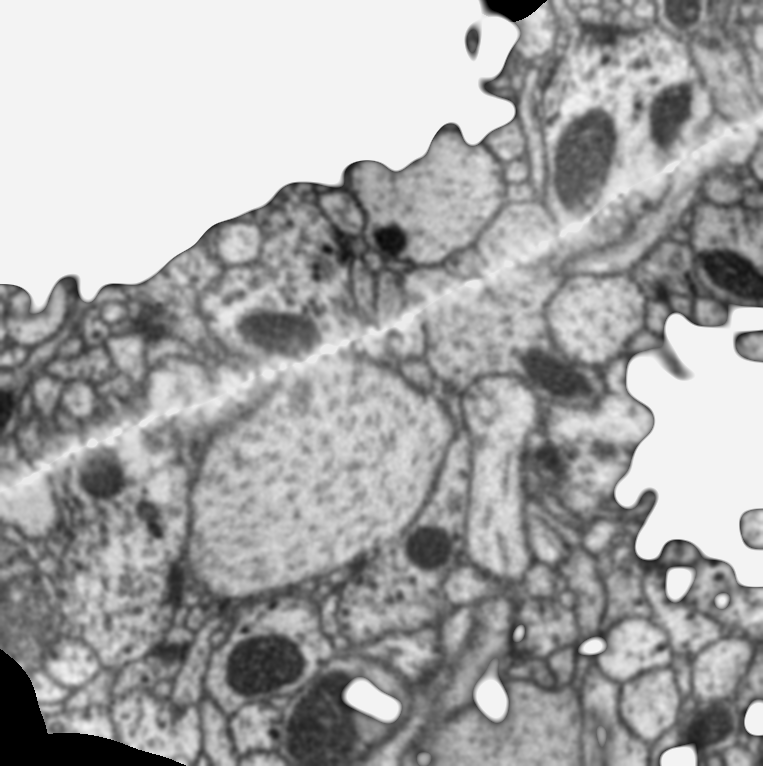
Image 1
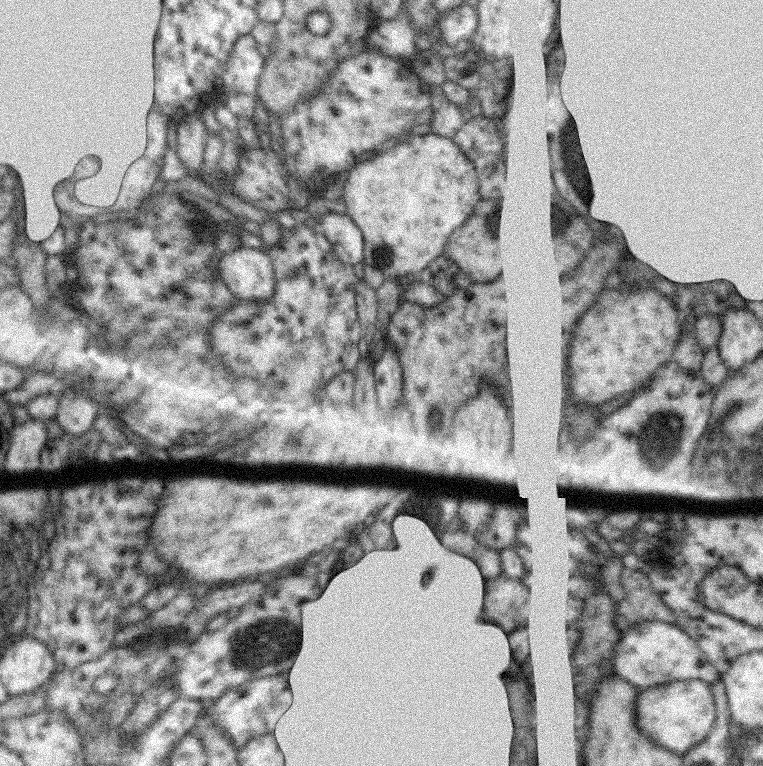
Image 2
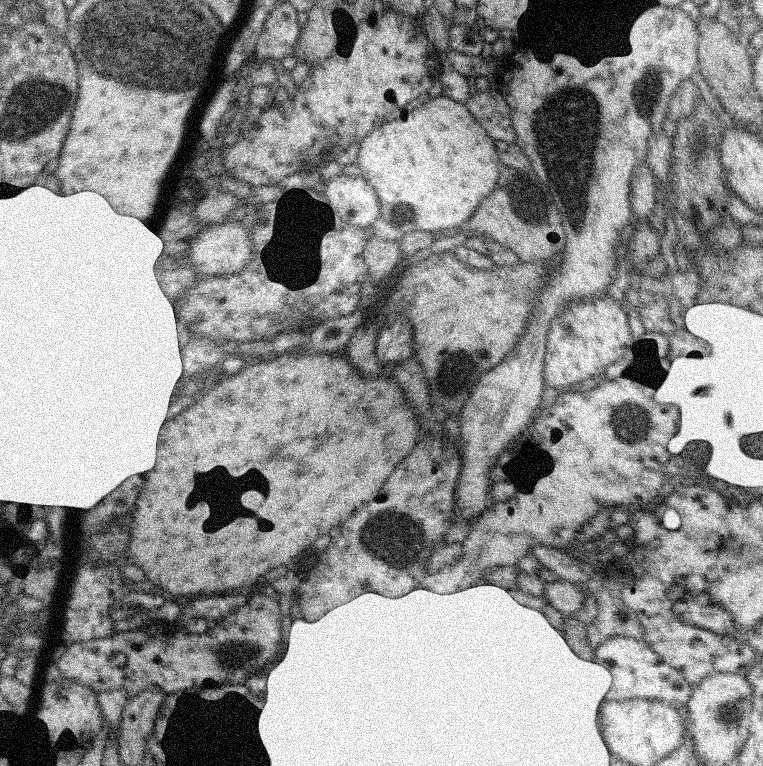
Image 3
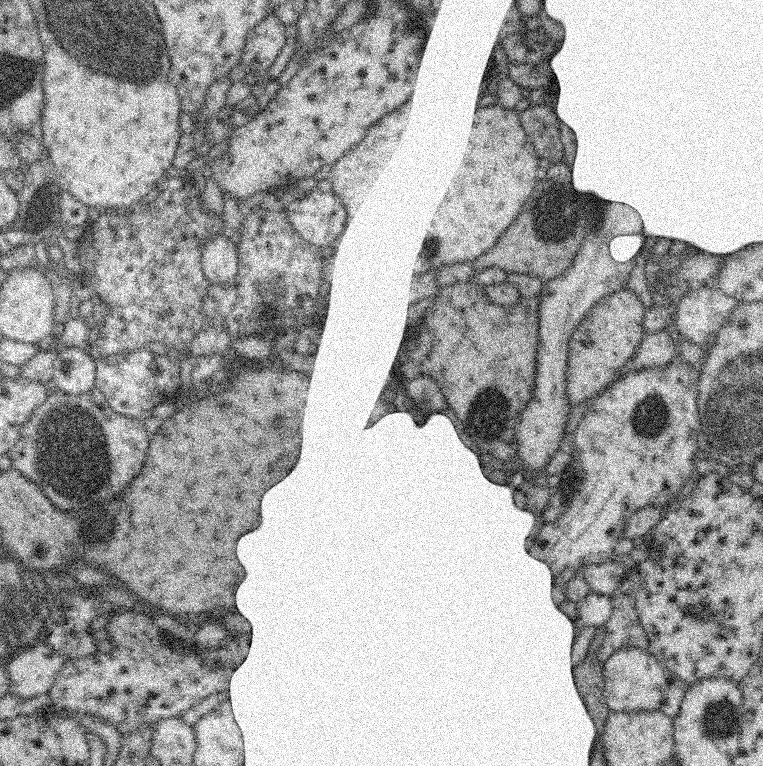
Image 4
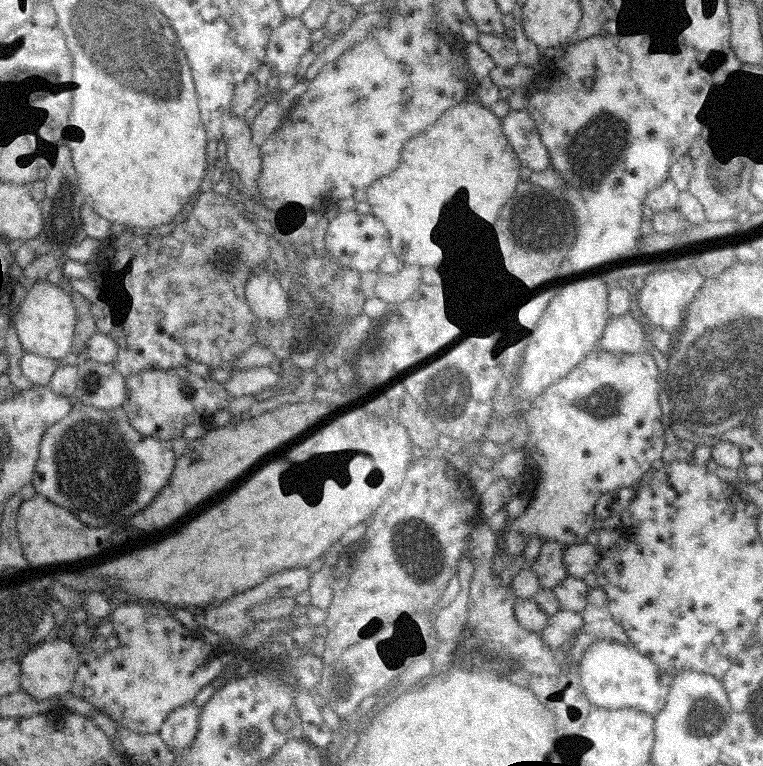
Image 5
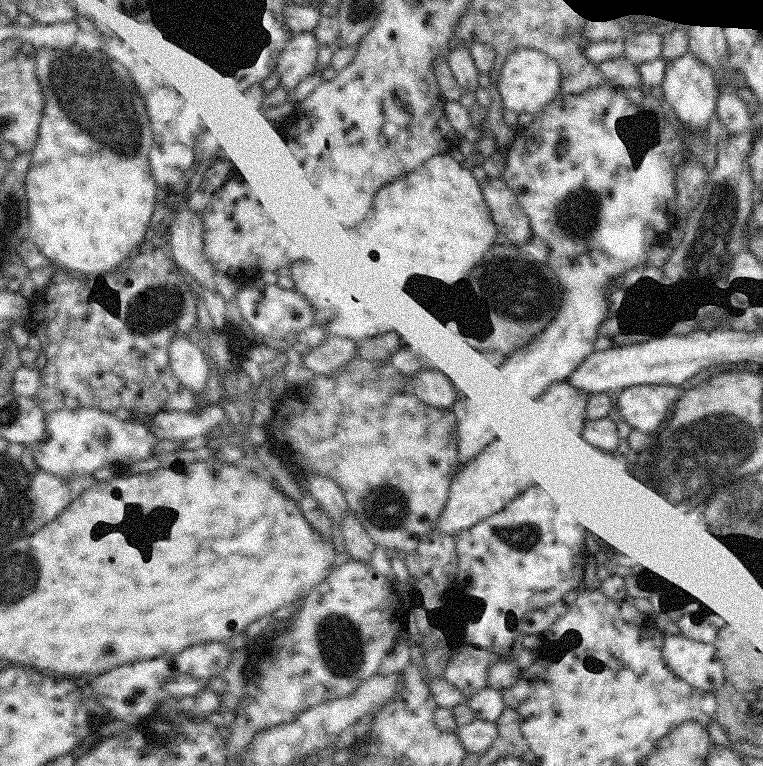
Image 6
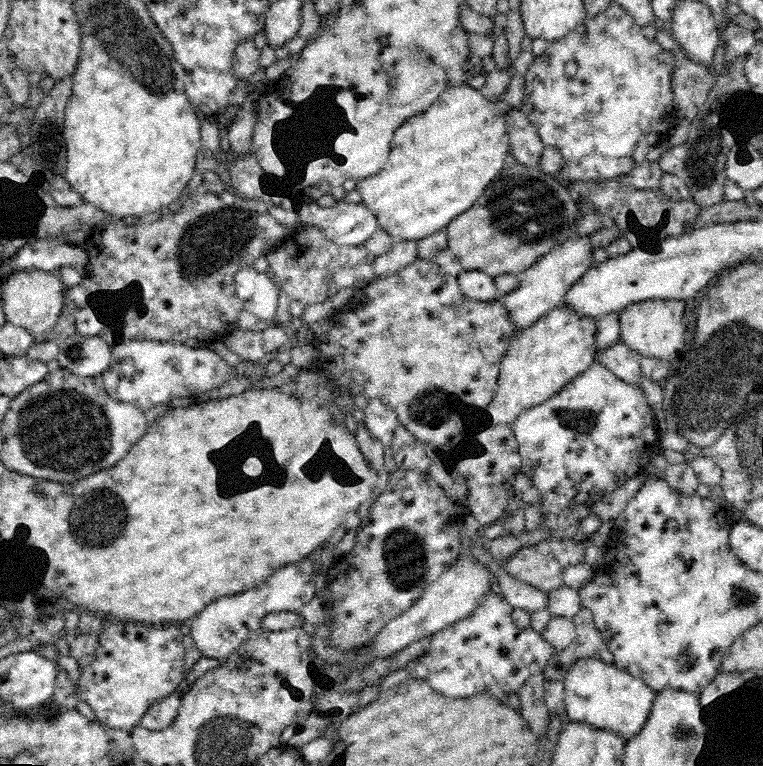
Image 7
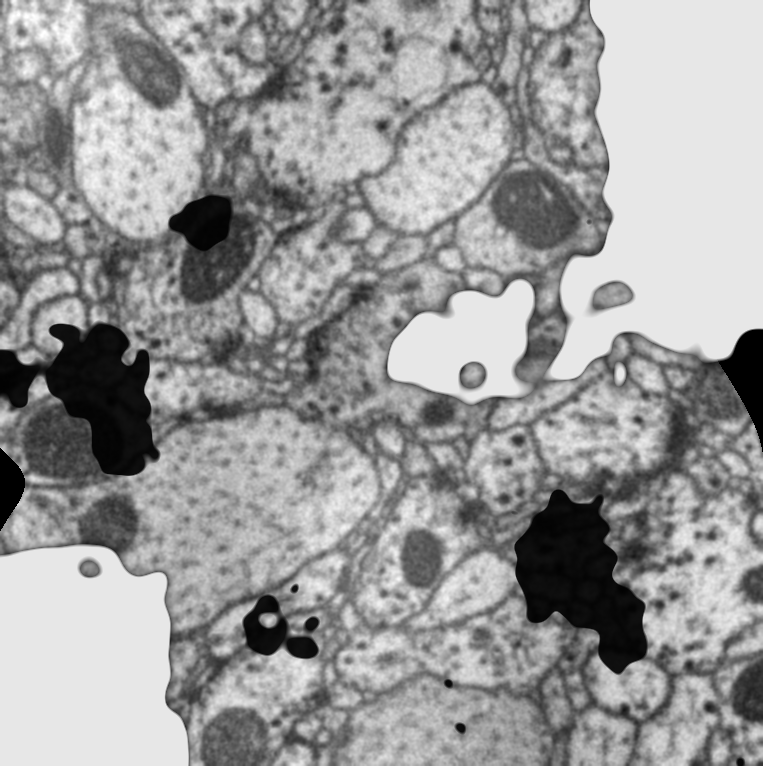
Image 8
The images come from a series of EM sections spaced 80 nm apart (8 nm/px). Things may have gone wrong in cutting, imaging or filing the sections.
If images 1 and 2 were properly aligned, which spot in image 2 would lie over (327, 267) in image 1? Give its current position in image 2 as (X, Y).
(335, 294)

